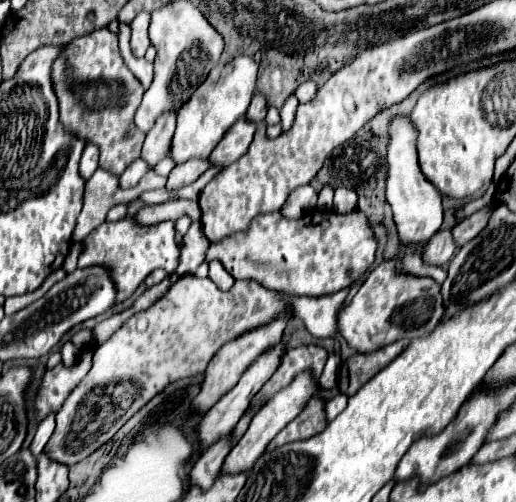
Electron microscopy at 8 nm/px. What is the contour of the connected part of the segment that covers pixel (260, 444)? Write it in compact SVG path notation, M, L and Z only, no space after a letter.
M302 371L302 373L298 373L298 375L292 379L292 383L290 383L286 389L278 391L278 393L258 411L258 415L252 419L248 431L242 435L242 439L240 439L240 441L236 443L236 447L230 451L230 457L226 457L222 471L224 471L224 473L240 473L240 471L248 473L248 471L252 469L254 461L266 451L268 443L278 435L278 431L282 431L282 429L286 427L286 423L290 423L294 417L298 417L298 415L302 413L302 409L306 407L306 403L316 395L317 388L314 383L316 383L316 381L314 381L312 373L310 373L310 371Z

